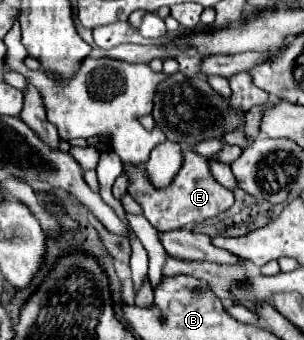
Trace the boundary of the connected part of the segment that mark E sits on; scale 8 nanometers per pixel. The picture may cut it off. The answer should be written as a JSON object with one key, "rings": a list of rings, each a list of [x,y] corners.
{"rings":[[[192,150],[184,152],[184,164],[182,170],[178,172],[178,176],[174,178],[174,182],[164,188],[164,190],[156,190],[148,178],[142,166],[134,166],[134,164],[126,164],[128,172],[130,172],[130,186],[128,192],[132,194],[132,198],[142,206],[144,210],[144,218],[160,232],[170,232],[172,228],[186,228],[186,226],[194,226],[204,222],[206,218],[218,216],[222,212],[226,212],[232,204],[234,204],[234,194],[232,190],[224,188],[210,172],[210,166],[206,162],[206,158],[194,154]]]}

